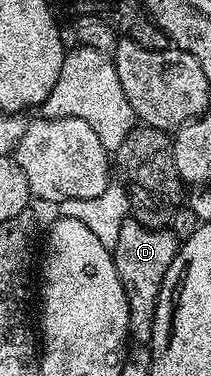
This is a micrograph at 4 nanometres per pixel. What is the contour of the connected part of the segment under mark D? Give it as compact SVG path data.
M129 218L121 226L117 246L113 250L117 274L123 287L127 289L127 306L131 317L127 323L130 339L136 345L150 345L153 338L153 318L157 298L161 294L161 282L179 252L180 237L175 237L167 228L147 228L134 218Z

